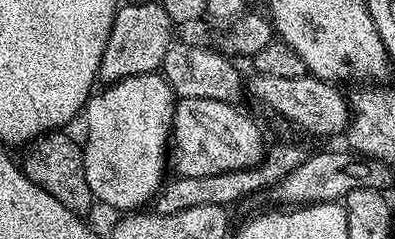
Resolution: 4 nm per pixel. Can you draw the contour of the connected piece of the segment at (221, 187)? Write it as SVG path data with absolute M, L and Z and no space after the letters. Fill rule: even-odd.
M275 144L264 151L263 157L251 168L245 170L229 170L225 174L209 174L209 178L189 178L176 175L175 180L168 179L159 189L153 201L153 208L160 216L181 214L181 210L189 210L192 206L221 206L230 209L231 204L239 204L250 196L258 194L262 188L274 189L276 184L285 178L285 174L293 174L297 166L305 158L305 151L299 144Z

